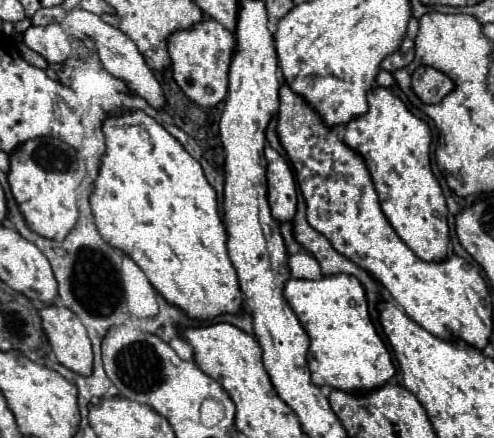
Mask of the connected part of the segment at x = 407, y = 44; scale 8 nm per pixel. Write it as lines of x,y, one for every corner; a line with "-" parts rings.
404,36
400,42
400,48
382,60
382,70
396,72
396,70
408,66
412,62
412,58
414,58
414,40

